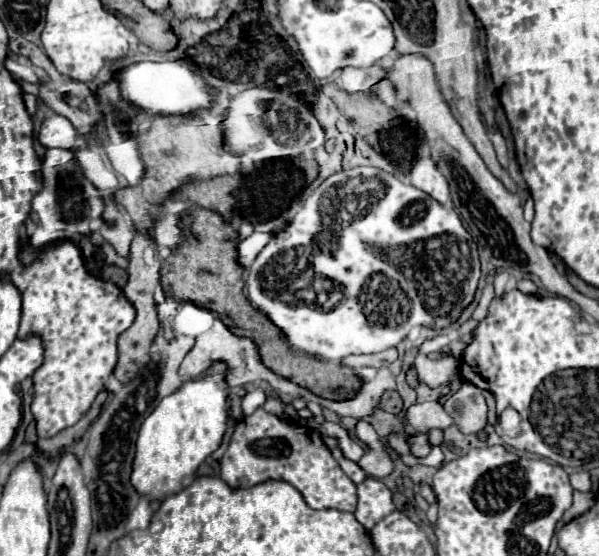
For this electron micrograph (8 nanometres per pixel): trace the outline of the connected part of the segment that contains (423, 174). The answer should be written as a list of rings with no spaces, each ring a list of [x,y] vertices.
[[[420,158],[412,168],[412,186],[424,190],[440,204],[450,202],[450,186],[432,158]]]

